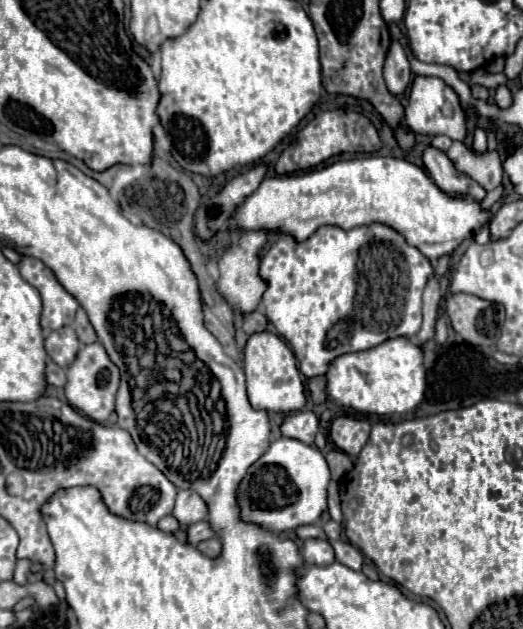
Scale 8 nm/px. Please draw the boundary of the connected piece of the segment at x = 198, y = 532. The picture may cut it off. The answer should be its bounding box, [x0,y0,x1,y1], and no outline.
[187,521,215,545]

